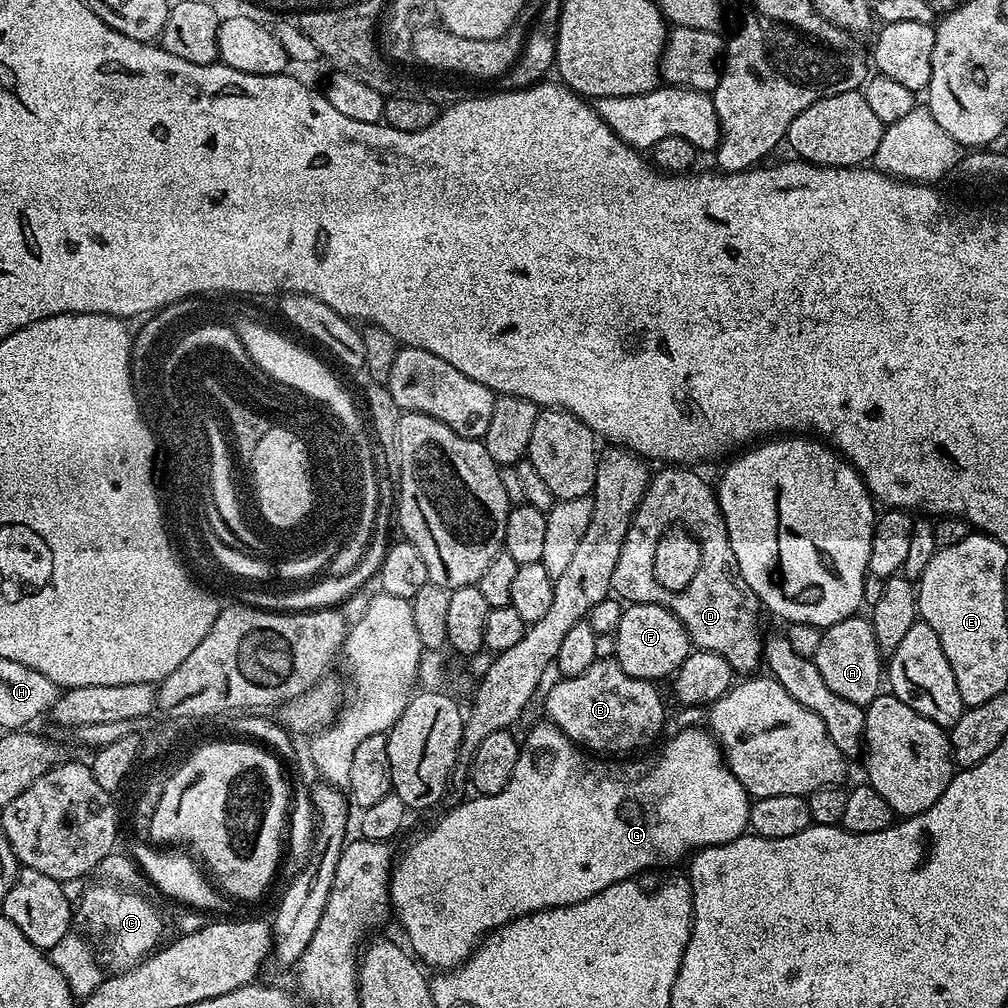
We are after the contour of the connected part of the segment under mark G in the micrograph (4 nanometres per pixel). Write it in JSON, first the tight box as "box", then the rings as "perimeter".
{"box":[388,722,750,970],"perimeter":[[[551,722],[536,724],[528,732],[528,737],[523,737],[518,762],[514,762],[514,774],[510,774],[510,782],[498,794],[493,796],[473,795],[473,800],[452,808],[433,828],[428,828],[416,841],[412,848],[404,853],[399,853],[392,870],[392,883],[388,886],[388,895],[392,898],[392,910],[395,919],[400,919],[404,932],[408,935],[407,947],[421,965],[432,970],[451,970],[460,967],[473,952],[476,951],[483,937],[496,931],[504,924],[517,920],[519,916],[529,916],[532,912],[541,912],[547,908],[561,908],[582,902],[602,890],[606,886],[620,884],[624,880],[636,878],[639,872],[647,868],[660,868],[663,864],[676,864],[684,855],[695,853],[701,848],[718,846],[739,836],[745,835],[748,828],[748,810],[750,797],[748,792],[734,778],[734,774],[724,763],[724,753],[716,743],[711,731],[700,728],[684,728],[676,732],[668,741],[663,741],[664,749],[660,757],[652,764],[648,773],[632,772],[628,764],[623,764],[620,758],[597,758],[589,754],[579,744],[574,743],[562,730],[558,730]]]}

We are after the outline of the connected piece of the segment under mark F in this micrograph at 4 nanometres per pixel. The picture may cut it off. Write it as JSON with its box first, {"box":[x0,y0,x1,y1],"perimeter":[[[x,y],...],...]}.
{"box":[614,604,690,682],"perimeter":[[[628,604],[614,633],[616,663],[634,678],[653,682],[671,677],[688,657],[690,641],[682,622],[670,610],[657,604]]]}

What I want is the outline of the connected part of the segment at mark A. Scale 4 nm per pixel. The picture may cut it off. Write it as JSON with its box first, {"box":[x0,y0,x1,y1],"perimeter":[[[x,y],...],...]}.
{"box":[814,614,882,708],"perimeter":[[[857,614],[850,618],[842,618],[842,622],[823,629],[822,642],[814,659],[818,666],[818,674],[822,674],[826,686],[830,686],[834,694],[854,702],[858,707],[867,708],[876,696],[881,695],[882,653],[874,638],[874,626],[867,615]]]}

